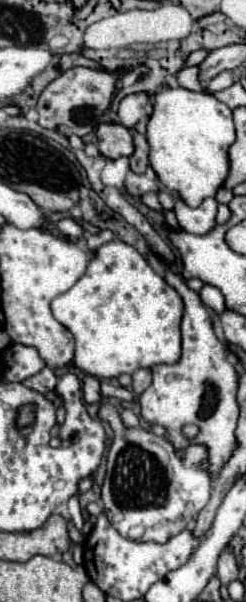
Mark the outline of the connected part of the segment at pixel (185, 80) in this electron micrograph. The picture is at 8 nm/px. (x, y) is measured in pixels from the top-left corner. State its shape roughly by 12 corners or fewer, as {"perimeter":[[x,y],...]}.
{"perimeter":[[197,66],[177,72],[181,88],[201,92]]}

